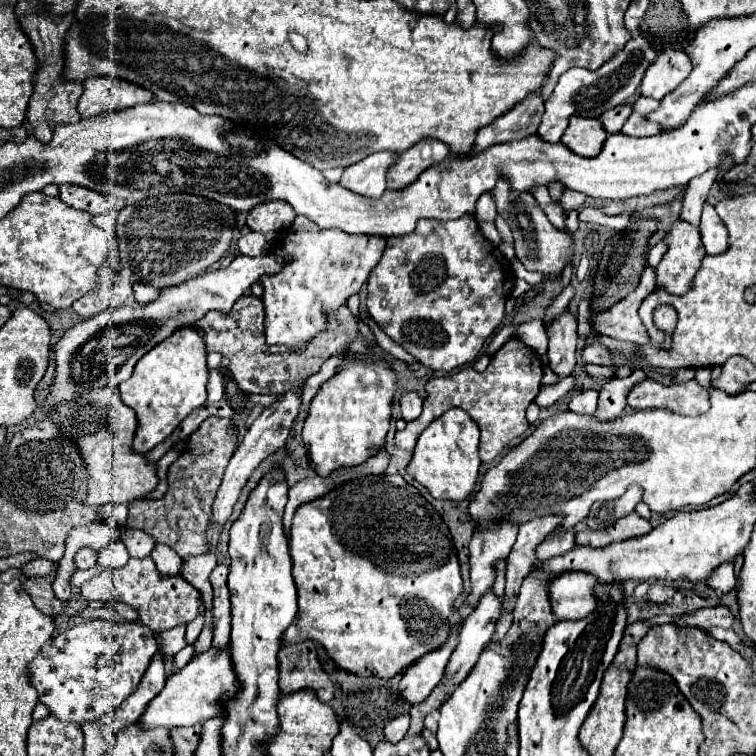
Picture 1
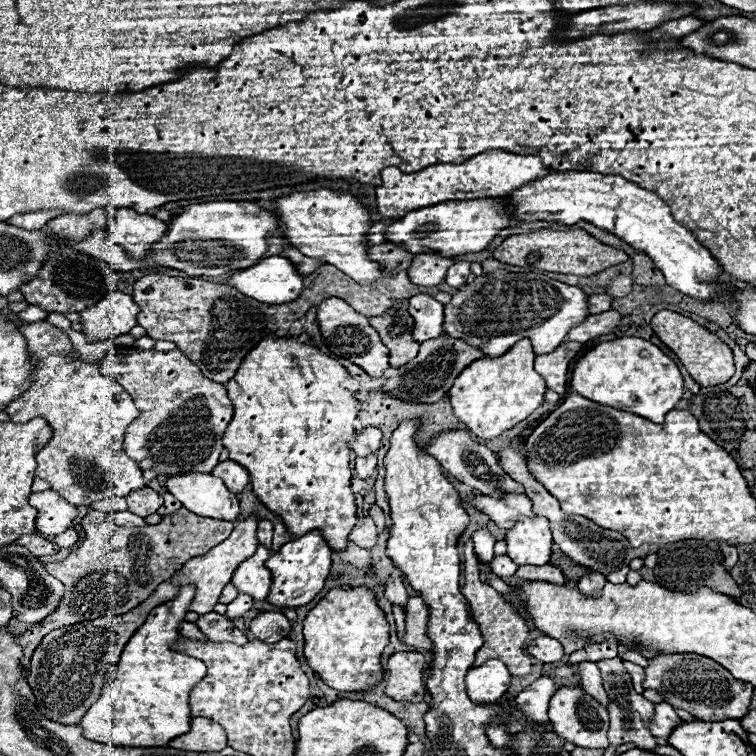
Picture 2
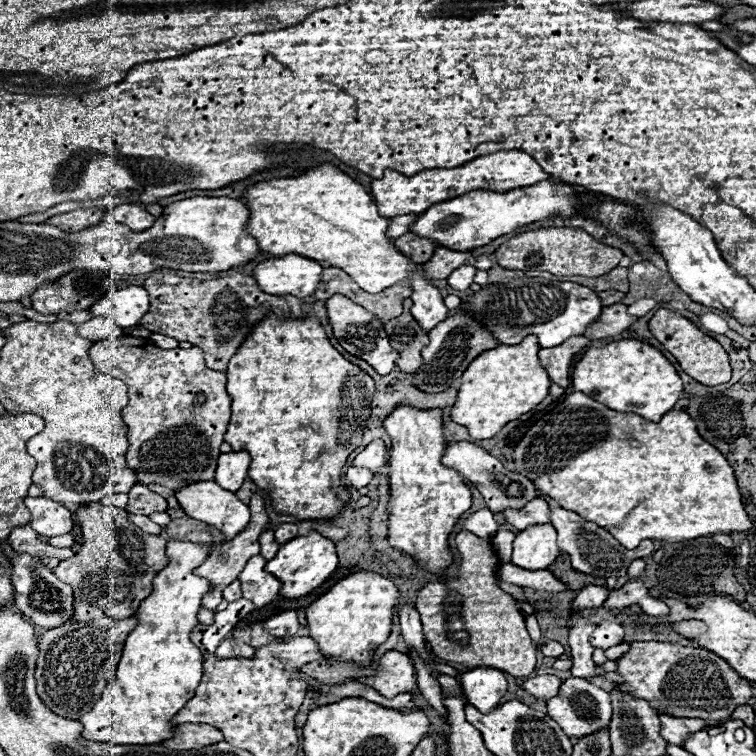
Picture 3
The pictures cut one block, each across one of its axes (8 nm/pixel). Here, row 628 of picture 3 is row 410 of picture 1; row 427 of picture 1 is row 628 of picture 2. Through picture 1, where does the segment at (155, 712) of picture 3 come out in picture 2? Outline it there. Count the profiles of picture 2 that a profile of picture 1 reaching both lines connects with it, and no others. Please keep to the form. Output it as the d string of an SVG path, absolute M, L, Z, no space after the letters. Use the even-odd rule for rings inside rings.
M192 584L180 586L178 596L172 598L170 602L156 606L148 614L146 622L128 640L128 644L122 652L122 658L118 662L116 678L112 682L106 682L100 698L88 708L88 712L80 720L80 726L84 728L84 738L102 742L102 744L140 748L140 746L166 746L172 738L188 732L188 726L192 720L188 714L188 694L200 682L200 678L204 678L206 666L202 660L196 660L184 652L178 652L172 646L180 640L178 626L184 622L184 616L188 612L188 606L192 604L194 592L196 592L196 588Z

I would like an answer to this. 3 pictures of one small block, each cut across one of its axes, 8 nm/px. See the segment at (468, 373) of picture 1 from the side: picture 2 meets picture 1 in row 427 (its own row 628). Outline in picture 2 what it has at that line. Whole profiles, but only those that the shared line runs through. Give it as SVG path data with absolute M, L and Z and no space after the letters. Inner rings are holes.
M466 540L464 544L464 560L466 560L466 584L462 586L462 594L466 596L470 608L472 608L472 618L478 624L482 636L484 636L484 644L482 648L476 652L476 660L474 666L484 664L486 660L498 658L502 660L512 676L528 676L532 672L532 658L528 654L526 642L528 642L528 626L524 622L524 618L516 612L516 608L506 602L502 598L502 594L498 594L492 586L480 582L480 568L478 568L478 556L474 554L474 546L472 540ZM414 596L406 604L406 644L412 648L432 650L432 640L426 634L428 628L428 606L420 596Z

